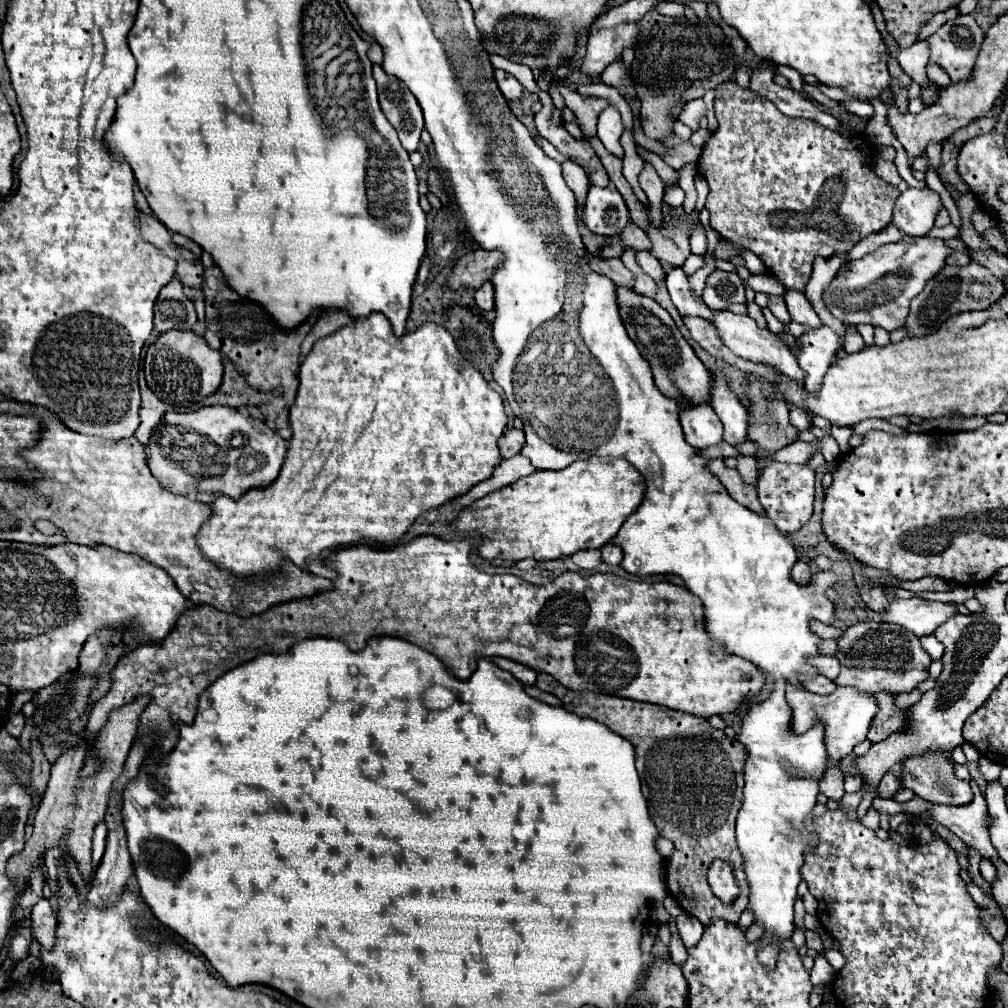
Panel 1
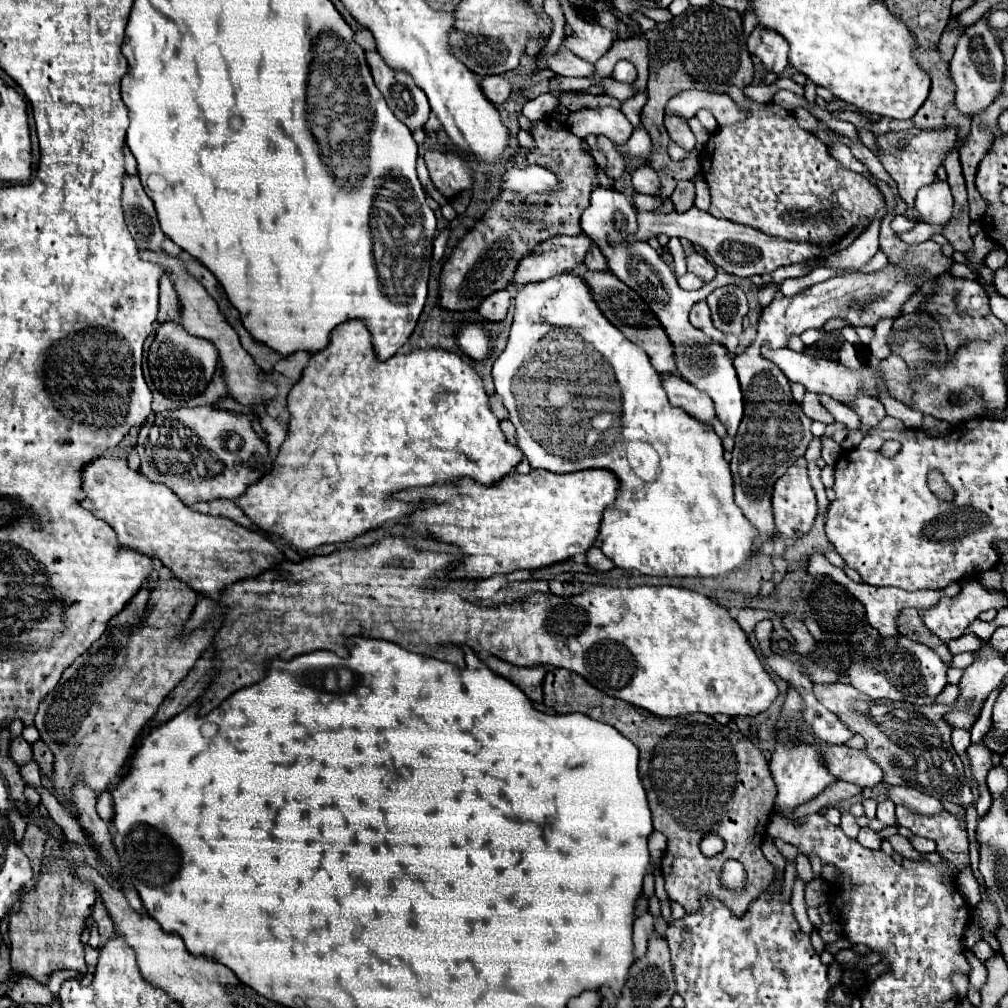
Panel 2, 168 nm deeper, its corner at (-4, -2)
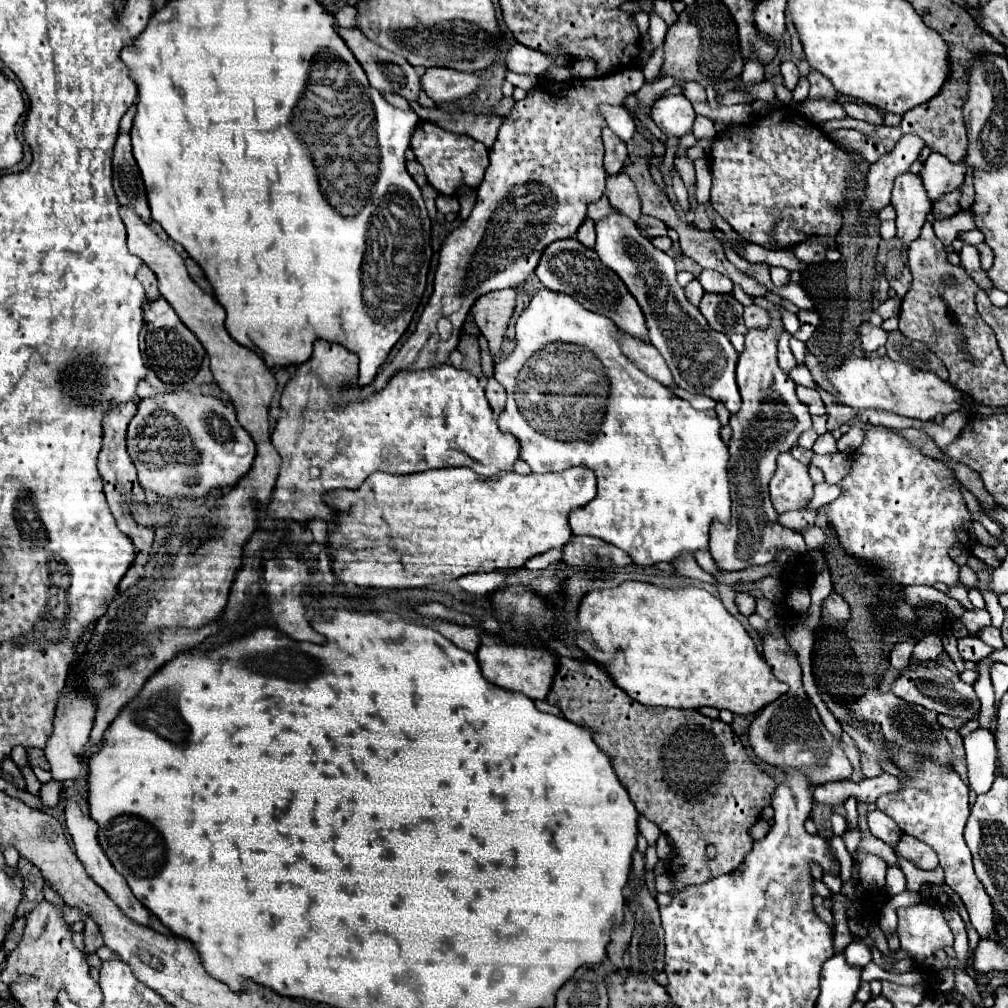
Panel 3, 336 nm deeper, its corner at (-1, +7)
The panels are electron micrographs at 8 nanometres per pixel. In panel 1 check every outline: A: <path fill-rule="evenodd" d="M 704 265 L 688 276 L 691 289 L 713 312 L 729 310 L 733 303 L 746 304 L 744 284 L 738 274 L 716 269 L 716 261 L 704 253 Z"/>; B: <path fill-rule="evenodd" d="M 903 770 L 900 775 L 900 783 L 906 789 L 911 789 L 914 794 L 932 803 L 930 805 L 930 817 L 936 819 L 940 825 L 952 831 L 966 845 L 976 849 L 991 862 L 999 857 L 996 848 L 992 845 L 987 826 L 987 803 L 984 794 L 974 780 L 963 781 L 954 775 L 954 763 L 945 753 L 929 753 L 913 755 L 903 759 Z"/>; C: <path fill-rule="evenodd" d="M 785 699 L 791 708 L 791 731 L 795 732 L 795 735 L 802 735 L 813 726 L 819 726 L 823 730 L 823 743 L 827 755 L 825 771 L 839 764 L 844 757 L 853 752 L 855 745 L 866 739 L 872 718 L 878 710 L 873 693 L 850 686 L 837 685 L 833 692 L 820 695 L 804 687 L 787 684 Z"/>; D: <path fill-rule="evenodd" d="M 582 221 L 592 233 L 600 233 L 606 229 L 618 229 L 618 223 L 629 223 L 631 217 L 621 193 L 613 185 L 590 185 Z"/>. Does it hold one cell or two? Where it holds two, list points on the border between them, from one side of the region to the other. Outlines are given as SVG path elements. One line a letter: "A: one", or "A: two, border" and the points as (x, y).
A: two, border (716, 270), (706, 279), (701, 297)
B: two, border (970, 782), (972, 798), (969, 802), (962, 805), (932, 804)
C: one
D: one

